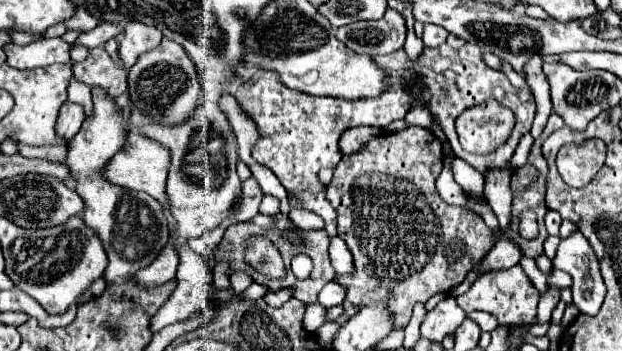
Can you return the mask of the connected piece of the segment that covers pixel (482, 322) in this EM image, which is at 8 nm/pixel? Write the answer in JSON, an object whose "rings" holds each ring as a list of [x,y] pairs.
{"rings":[[[471,312],[467,318],[473,320],[483,332],[491,332],[498,326],[496,318],[487,312]]]}

